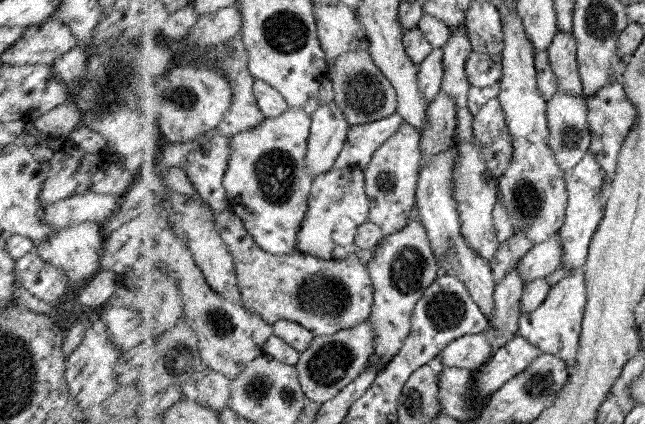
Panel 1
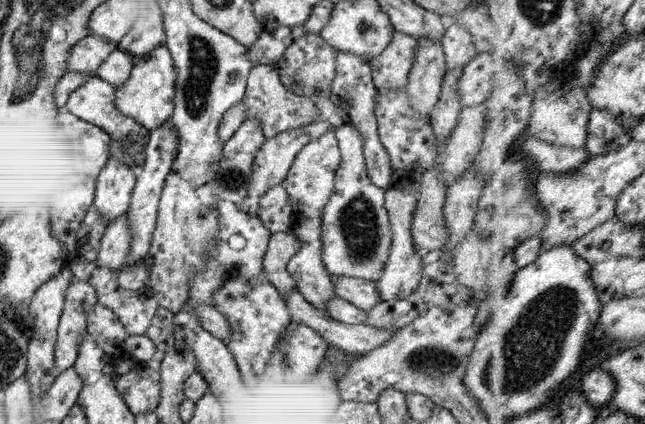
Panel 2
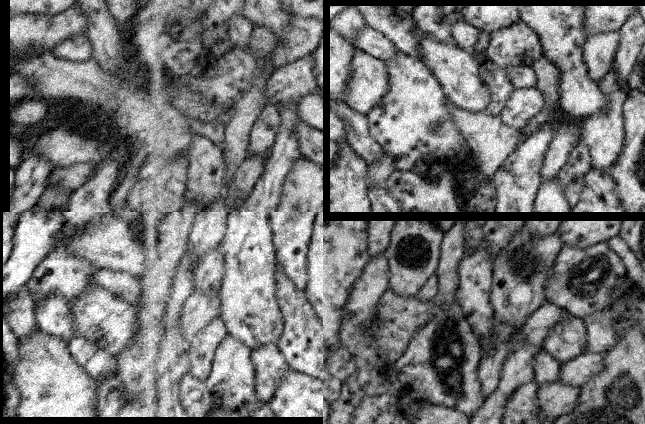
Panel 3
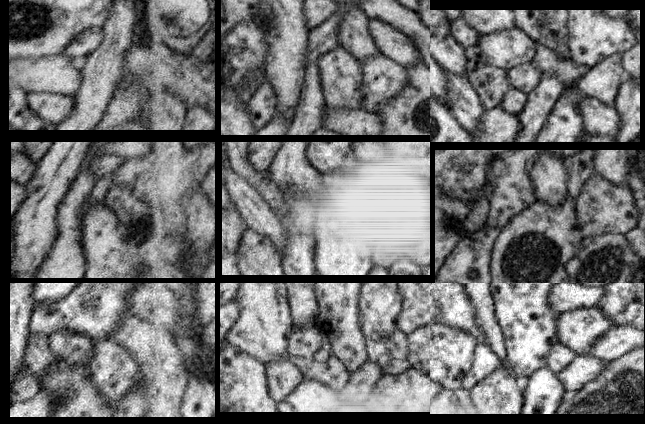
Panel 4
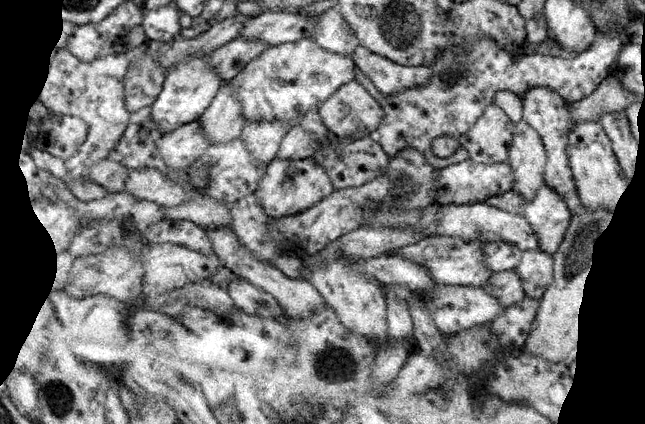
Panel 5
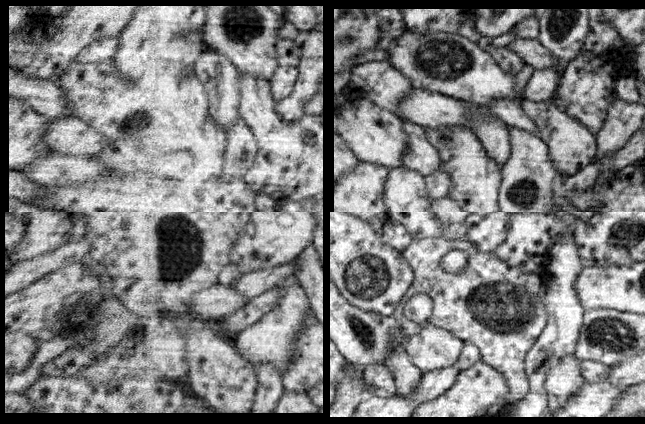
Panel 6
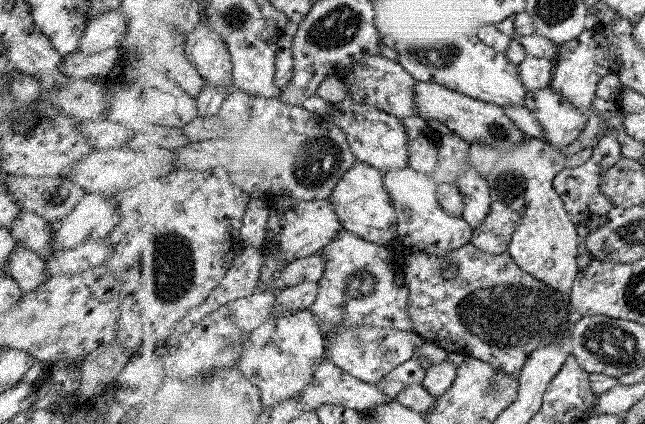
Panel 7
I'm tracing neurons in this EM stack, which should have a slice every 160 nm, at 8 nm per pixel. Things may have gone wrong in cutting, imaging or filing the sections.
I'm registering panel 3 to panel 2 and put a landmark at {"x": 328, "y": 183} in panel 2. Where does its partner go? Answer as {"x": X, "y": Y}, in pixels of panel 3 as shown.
{"x": 319, "y": 234}

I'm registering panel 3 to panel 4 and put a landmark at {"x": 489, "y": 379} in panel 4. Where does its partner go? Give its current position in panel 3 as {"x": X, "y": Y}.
{"x": 490, "y": 398}

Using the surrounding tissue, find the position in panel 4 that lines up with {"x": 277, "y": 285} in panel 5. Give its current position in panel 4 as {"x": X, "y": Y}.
{"x": 248, "y": 173}

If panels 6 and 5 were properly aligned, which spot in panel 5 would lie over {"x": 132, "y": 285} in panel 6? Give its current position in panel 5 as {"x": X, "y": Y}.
{"x": 364, "y": 421}

